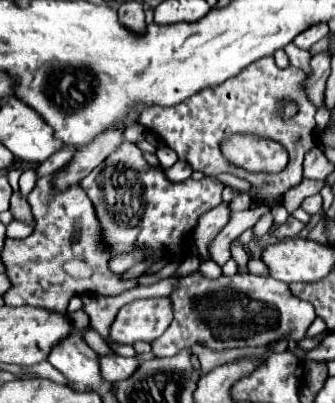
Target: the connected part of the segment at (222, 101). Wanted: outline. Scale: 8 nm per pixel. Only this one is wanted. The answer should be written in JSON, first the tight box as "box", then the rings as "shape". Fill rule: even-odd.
{"box":[139,57,317,201],"shape":[[[263,57],[251,63],[247,69],[243,69],[237,77],[231,77],[213,89],[203,89],[197,95],[183,101],[181,105],[175,105],[169,109],[147,107],[141,113],[139,123],[145,129],[157,131],[163,143],[169,145],[179,155],[179,159],[187,161],[195,169],[191,175],[193,179],[202,179],[205,175],[216,176],[221,173],[230,173],[251,183],[251,193],[255,201],[277,199],[277,197],[283,197],[291,187],[301,183],[303,157],[317,143],[315,139],[317,137],[317,123],[315,123],[317,107],[307,97],[307,91],[303,89],[303,81],[305,81],[305,73],[301,69],[295,69],[291,65],[287,69],[279,69],[273,57]],[[287,95],[289,99],[299,103],[299,113],[291,121],[279,121],[275,117],[277,101]],[[237,131],[245,131],[245,133],[249,131],[249,133],[259,133],[259,135],[277,139],[289,151],[289,165],[275,175],[249,173],[223,159],[219,151],[219,143],[225,135],[237,133]]]}

